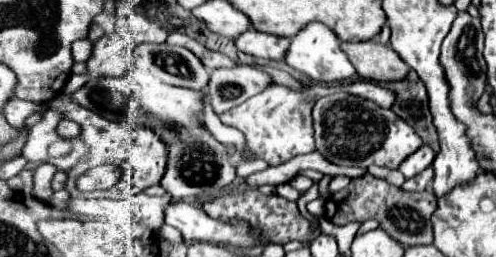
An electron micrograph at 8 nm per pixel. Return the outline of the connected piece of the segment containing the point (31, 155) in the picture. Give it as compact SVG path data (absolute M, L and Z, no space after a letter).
M48 109L42 117L40 123L36 123L34 127L30 127L30 135L28 141L22 149L22 157L26 157L28 161L46 161L46 163L60 163L56 165L60 171L68 171L74 167L76 161L68 161L66 157L52 157L50 155L50 145L54 143L54 127L58 125L58 121L62 119L60 111Z

